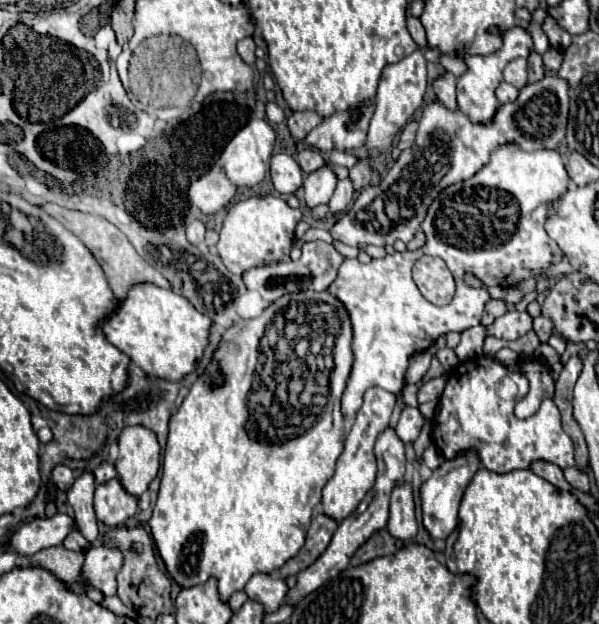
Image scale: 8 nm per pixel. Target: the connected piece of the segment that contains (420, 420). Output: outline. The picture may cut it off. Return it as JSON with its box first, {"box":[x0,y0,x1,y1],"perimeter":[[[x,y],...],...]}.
{"box":[395,407,425,443],"perimeter":[[[405,407],[403,413],[401,413],[401,419],[397,423],[395,433],[403,443],[413,443],[419,437],[423,423],[425,423],[425,417],[419,413],[419,409]]]}

